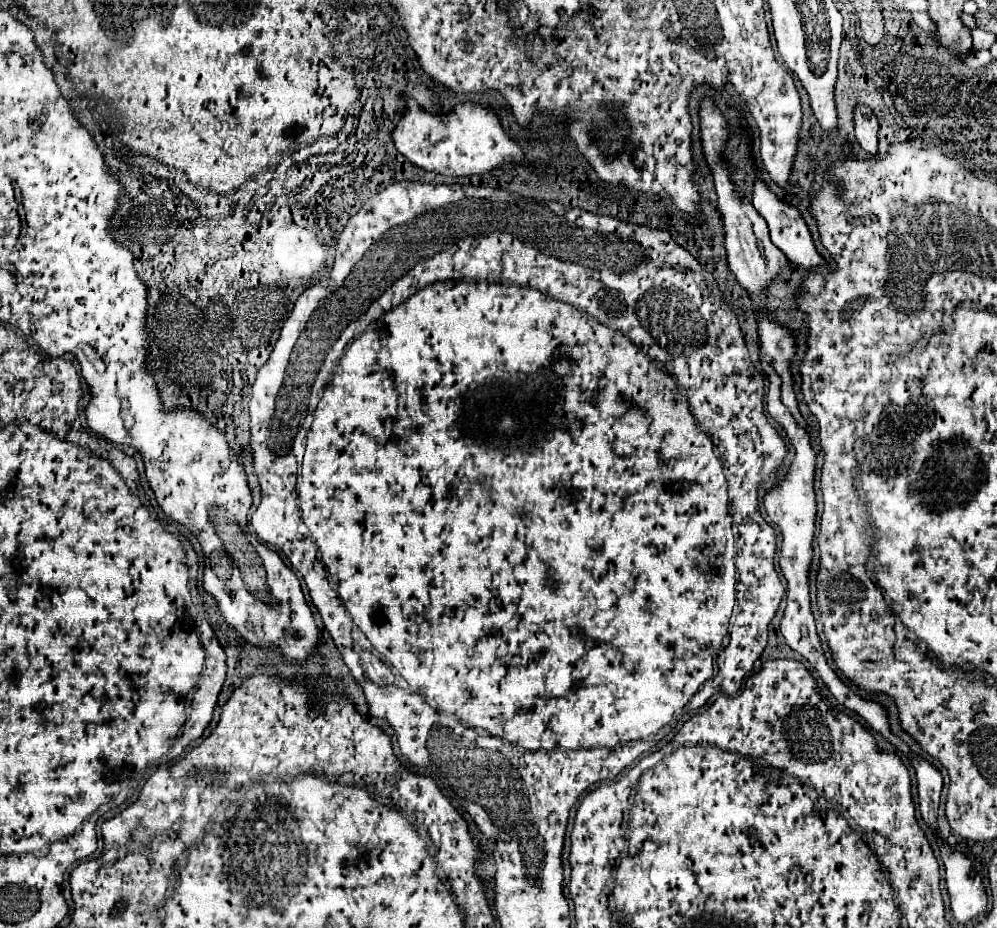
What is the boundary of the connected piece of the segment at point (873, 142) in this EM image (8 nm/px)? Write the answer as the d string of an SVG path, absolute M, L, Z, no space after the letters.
M857 106L855 108L855 138L861 144L861 148L871 156L877 156L877 146L879 146L877 132L879 132L879 122L875 114L867 106Z

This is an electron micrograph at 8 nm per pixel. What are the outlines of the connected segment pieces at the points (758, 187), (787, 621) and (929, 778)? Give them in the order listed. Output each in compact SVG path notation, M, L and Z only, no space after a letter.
M755 182L755 190L753 190L753 206L757 208L757 212L767 220L769 224L769 232L771 232L771 242L789 258L791 264L795 264L797 268L815 268L815 266L825 266L827 260L817 252L815 244L813 244L813 238L811 238L811 232L805 224L805 220L801 218L799 210L781 202L763 182Z
M761 358L763 370L769 374L769 392L767 392L767 410L769 414L783 426L783 430L787 432L793 448L795 448L795 458L793 464L785 476L785 480L781 484L777 484L773 490L767 492L765 496L765 510L769 514L769 518L781 528L783 534L783 546L781 546L781 556L779 556L779 566L783 576L787 578L787 608L781 620L781 634L785 636L787 644L799 652L823 680L832 695L837 698L839 704L843 704L845 708L849 708L851 712L859 714L871 728L875 728L883 738L893 740L895 738L895 746L909 754L909 746L897 738L891 728L889 728L889 714L885 710L885 706L881 706L879 702L861 698L857 692L853 692L827 663L819 634L817 634L817 624L813 620L813 612L811 612L811 590L809 590L809 572L811 572L811 562L813 562L813 534L815 534L815 492L813 492L813 470L815 470L815 452L811 450L809 444L809 434L807 430L801 430L793 416L789 414L789 410L781 404L779 400L779 386L781 386L781 378L773 372L773 368L769 366L769 358Z
M919 758L915 764L917 776L917 794L919 794L919 810L927 824L937 824L939 796L943 790L943 776L939 768L935 768L925 758Z

